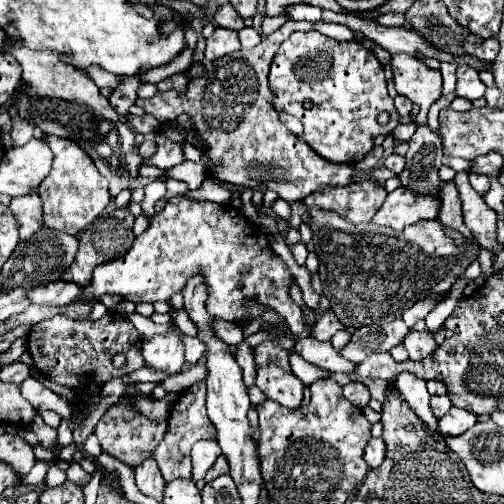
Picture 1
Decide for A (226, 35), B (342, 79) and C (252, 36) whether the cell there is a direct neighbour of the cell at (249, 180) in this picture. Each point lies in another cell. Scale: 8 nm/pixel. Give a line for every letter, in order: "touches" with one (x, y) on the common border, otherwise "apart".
A: touches (222, 56)
B: touches (280, 45)
C: touches (252, 47)

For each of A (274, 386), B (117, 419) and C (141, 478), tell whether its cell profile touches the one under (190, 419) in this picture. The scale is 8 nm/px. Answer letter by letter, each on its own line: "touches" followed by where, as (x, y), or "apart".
A: apart
B: touches (162, 438)
C: touches (159, 469)

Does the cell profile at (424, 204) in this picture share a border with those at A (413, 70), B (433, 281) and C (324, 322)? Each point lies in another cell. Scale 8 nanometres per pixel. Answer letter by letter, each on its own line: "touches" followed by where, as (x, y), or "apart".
A: apart
B: touches (405, 227)
C: apart

